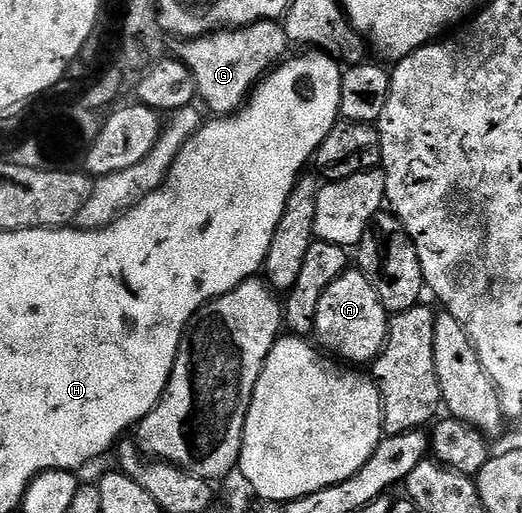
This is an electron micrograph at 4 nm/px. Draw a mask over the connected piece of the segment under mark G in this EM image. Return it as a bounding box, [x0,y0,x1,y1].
[172,20,290,117]

